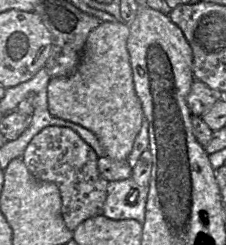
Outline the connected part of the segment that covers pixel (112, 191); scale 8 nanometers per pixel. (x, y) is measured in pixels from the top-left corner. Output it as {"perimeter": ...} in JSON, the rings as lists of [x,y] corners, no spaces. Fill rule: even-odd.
{"perimeter":[[[131,177],[123,181],[108,182],[101,215],[112,220],[133,219],[143,225],[147,198],[148,186],[138,186]],[[133,189],[138,191],[138,196],[136,203],[130,205],[128,195]]]}

